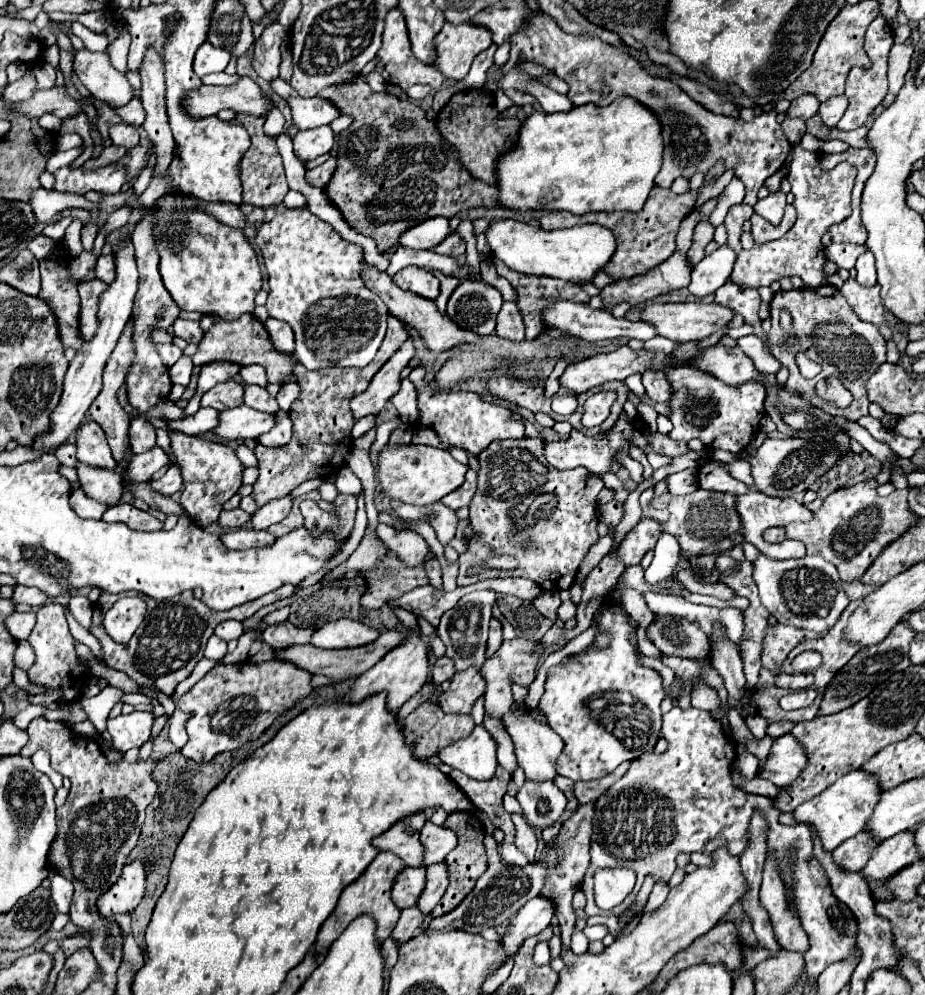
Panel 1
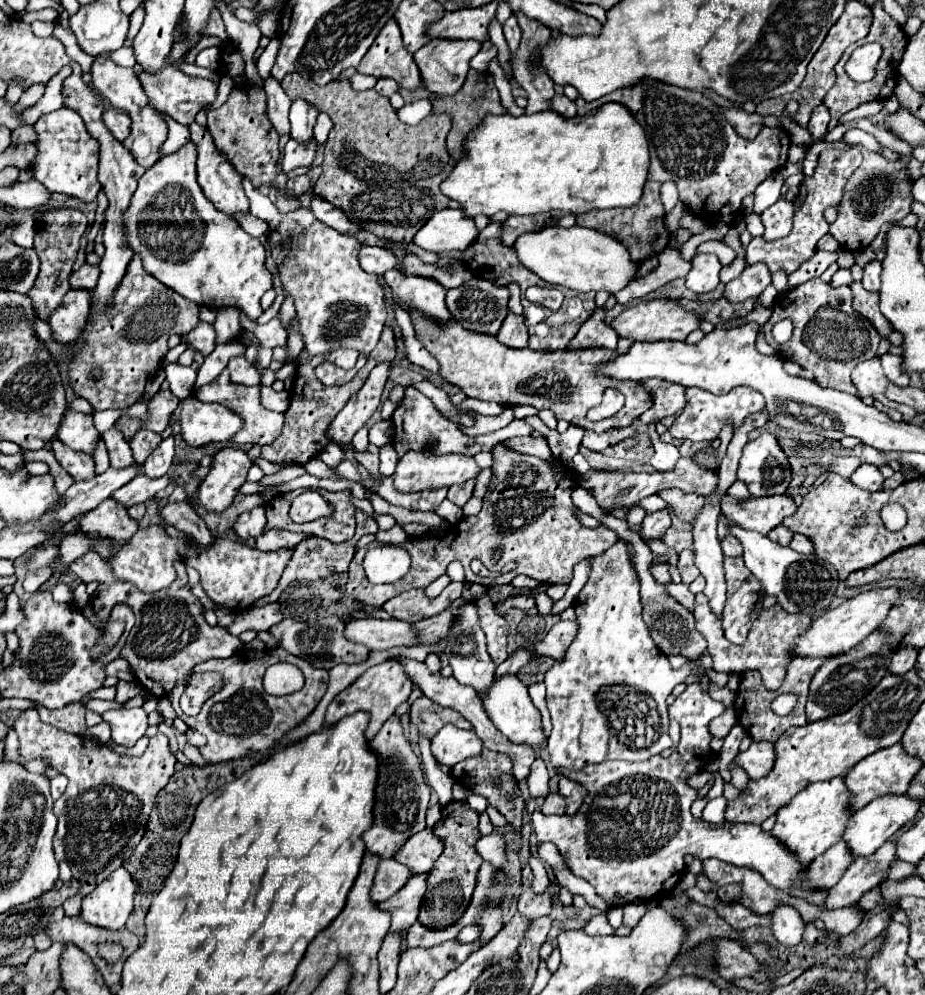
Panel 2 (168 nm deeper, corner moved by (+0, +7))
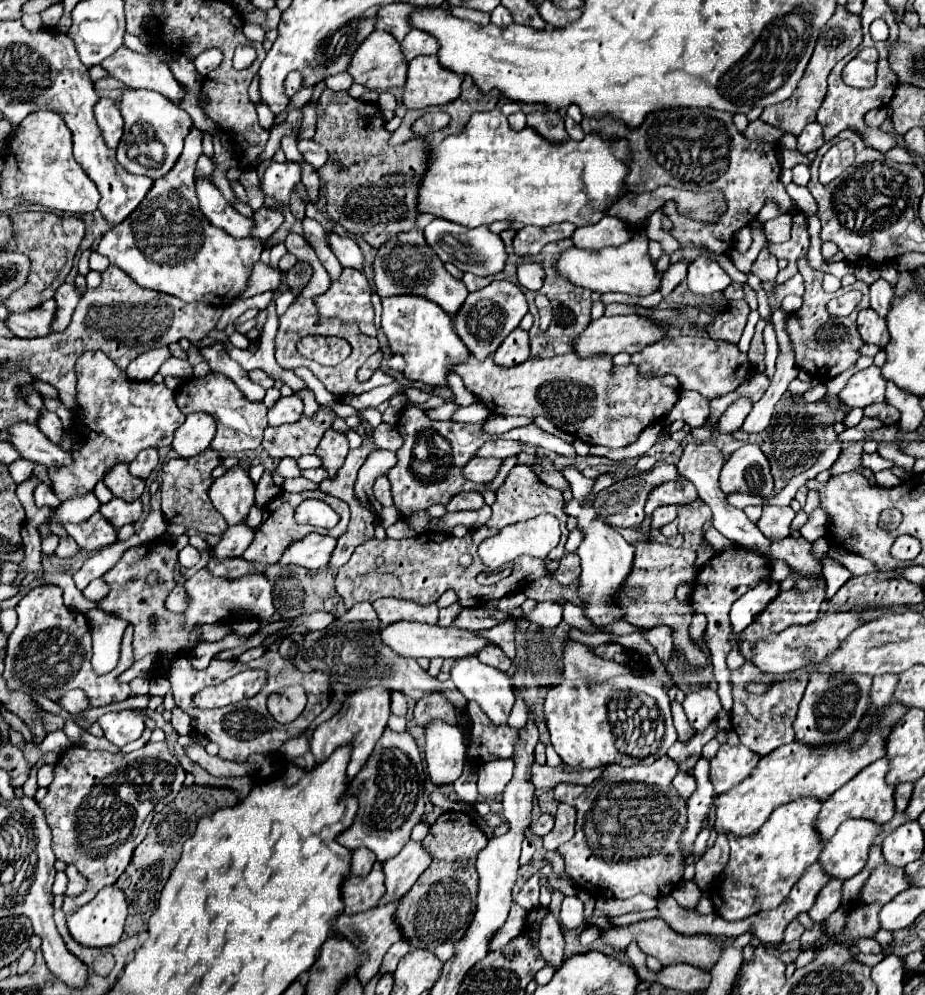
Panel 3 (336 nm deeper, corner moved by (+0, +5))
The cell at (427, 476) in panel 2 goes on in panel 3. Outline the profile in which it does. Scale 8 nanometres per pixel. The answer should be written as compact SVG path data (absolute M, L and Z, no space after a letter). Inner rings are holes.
M473 457L465 467L463 467L463 477L473 481L473 479L487 479L487 481L473 481L473 483L489 483L497 471L499 471L501 461L499 459L483 459L483 457Z

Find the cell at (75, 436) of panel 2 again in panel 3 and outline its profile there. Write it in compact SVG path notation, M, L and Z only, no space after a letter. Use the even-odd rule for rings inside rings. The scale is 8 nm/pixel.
M45 411L45 415L41 417L41 423L37 425L55 445L61 445L63 443L63 437L65 437L65 429L63 429L63 423L59 419L57 413L53 411Z

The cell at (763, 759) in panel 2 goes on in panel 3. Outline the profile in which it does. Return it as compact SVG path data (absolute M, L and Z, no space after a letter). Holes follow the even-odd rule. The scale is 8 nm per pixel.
M745 745L719 747L717 755L711 759L711 781L715 785L715 793L725 793L747 779L757 767L759 759L761 755Z

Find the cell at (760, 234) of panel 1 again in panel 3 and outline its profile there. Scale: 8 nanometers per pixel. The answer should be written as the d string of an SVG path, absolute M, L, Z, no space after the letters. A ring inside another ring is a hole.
M783 213L775 219L769 219L763 223L763 231L769 239L769 243L781 243L789 239L789 231L791 231L791 213Z

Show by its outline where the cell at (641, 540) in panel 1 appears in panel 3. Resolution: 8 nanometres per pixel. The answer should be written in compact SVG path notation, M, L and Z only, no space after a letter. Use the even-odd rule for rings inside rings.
M675 505L661 507L661 509L657 509L657 511L653 513L653 517L651 517L651 527L653 527L653 529L661 529L661 527L665 527L667 523L671 523L675 517L677 517L677 507L675 507Z

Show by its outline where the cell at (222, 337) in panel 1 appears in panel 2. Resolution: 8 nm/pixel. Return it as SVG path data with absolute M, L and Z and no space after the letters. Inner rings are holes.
M235 307L219 309L215 321L215 333L217 333L217 343L227 343L231 339L237 339L237 335L241 333L239 309Z

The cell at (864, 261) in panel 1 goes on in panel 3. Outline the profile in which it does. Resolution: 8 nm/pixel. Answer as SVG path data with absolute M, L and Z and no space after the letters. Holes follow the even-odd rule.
M877 279L875 283L869 285L869 301L871 309L875 309L881 317L889 313L889 303L893 297L893 287L885 279Z

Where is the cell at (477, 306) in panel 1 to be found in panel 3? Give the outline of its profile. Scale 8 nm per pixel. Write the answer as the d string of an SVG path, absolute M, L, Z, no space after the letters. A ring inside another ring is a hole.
M493 281L487 287L467 295L465 303L453 317L453 325L461 341L467 345L467 349L477 359L485 359L487 355L497 351L497 347L519 325L525 313L527 313L527 301L523 291L509 281Z

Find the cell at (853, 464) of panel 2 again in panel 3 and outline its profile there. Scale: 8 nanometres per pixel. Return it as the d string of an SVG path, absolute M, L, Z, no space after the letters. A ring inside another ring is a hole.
M843 449L841 455L837 457L837 461L829 467L831 475L841 475L841 473L847 473L847 471L859 471L867 479L873 477L873 471L869 467L861 465L861 455L863 455L861 449L853 449L851 453L849 453L849 449Z

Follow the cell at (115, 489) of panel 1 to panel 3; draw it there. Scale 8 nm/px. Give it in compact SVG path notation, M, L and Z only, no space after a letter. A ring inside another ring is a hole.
M17 423L17 427L13 427L11 443L17 447L23 459L45 467L65 467L73 463L73 457L69 455L71 451L63 451L59 445L51 443L39 431L39 427L29 427L29 423Z

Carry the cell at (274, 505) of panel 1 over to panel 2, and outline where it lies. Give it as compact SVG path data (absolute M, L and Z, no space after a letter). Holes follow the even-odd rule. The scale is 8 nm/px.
M257 507L257 509L247 511L241 517L237 517L233 531L239 539L259 537L263 533L263 525L265 525L265 507Z

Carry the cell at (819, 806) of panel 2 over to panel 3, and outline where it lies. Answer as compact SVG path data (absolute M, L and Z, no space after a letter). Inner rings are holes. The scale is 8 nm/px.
M815 797L797 799L781 805L771 819L757 831L755 839L727 835L730 857L725 871L711 889L711 901L717 915L727 921L739 921L763 909L775 909L799 881L803 871L813 865L827 845L827 839L817 831L817 817L823 801Z

